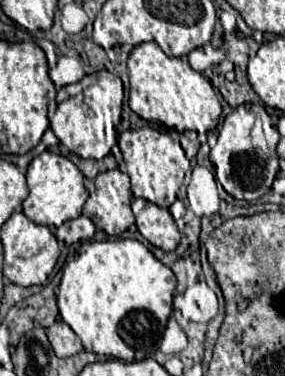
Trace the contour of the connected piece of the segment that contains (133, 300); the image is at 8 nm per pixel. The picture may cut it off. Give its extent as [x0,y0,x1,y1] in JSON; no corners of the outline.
[58,240,174,360]

